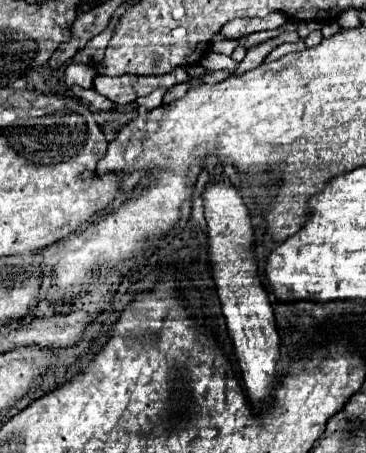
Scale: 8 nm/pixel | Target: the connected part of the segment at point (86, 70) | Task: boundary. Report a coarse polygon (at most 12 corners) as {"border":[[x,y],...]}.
{"border":[[71,62],[65,84],[91,88],[97,76],[95,66]]}

